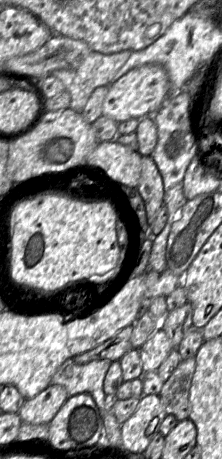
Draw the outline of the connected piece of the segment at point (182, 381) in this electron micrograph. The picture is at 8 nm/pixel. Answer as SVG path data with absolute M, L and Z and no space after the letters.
M195 356L183 359L159 393L167 414L174 415L178 421L187 419L190 414L189 392L195 367Z

